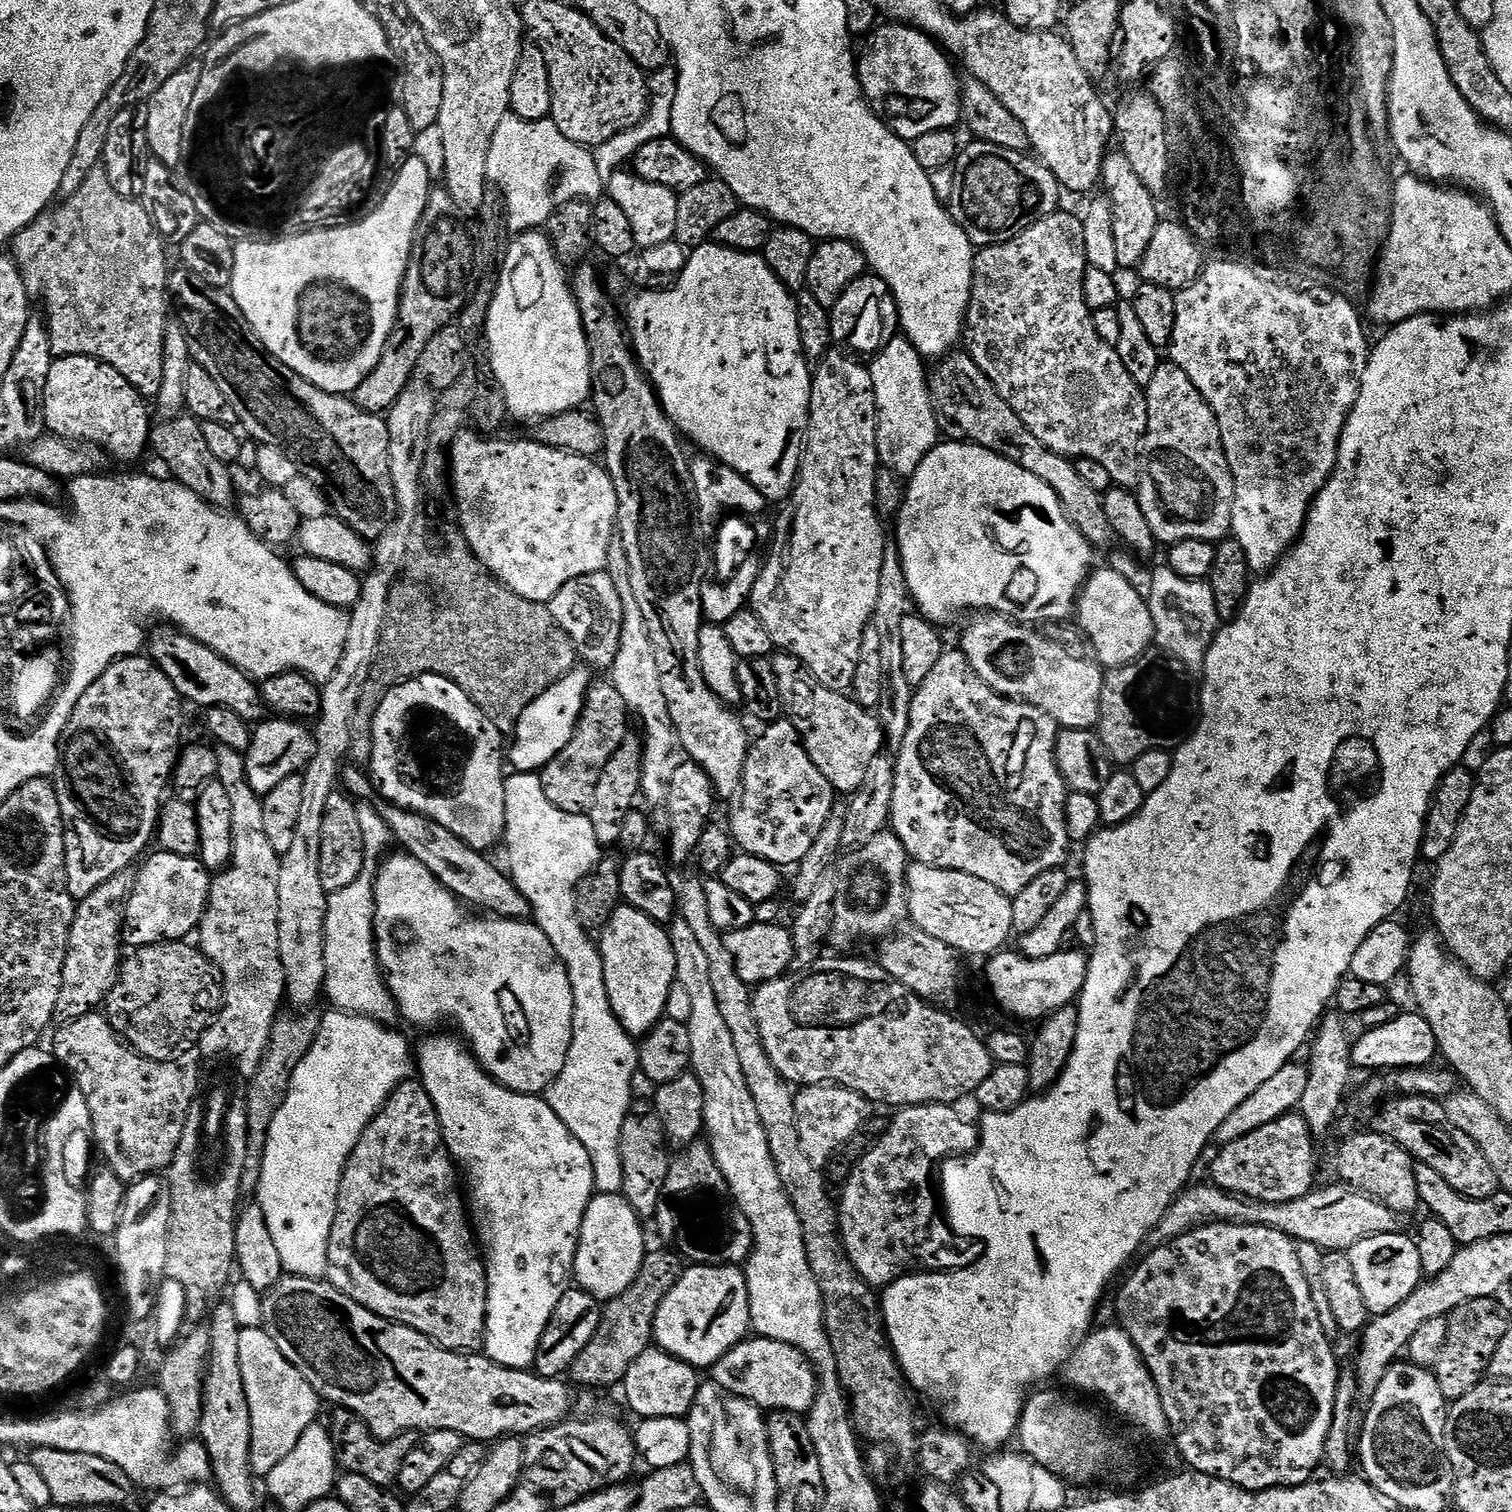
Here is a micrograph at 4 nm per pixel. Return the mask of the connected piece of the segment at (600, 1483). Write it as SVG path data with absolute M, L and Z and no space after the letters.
M596 1416L593 1420L569 1418L562 1424L553 1424L527 1437L523 1479L551 1503L553 1500L557 1509L562 1510L567 1504L577 1504L583 1496L593 1496L606 1488L623 1485L635 1464L638 1464L638 1453L633 1433L629 1429L627 1432L618 1421L608 1416Z

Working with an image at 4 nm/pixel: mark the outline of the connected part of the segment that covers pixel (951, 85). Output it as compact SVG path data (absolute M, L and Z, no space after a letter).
M884 22L867 33L865 40L864 53L858 56L860 85L868 105L891 132L913 142L931 131L952 130L961 123L962 84L956 81L957 69L932 37L907 24Z

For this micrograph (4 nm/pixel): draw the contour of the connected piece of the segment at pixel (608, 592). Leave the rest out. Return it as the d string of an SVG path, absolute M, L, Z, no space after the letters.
M606 570L582 574L582 578L566 582L566 586L562 586L562 590L558 590L558 594L554 594L547 605L554 622L576 648L577 657L589 669L611 669L620 645L620 623L624 607L622 598L618 598L618 586L614 586L610 574Z

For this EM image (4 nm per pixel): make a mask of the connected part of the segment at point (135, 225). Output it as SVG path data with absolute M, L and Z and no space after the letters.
M102 166L90 170L86 182L82 182L74 194L63 197L12 237L12 259L20 265L25 284L44 299L42 312L46 317L53 357L89 356L101 360L114 366L141 396L154 398L158 390L162 390L162 350L170 323L170 267L164 247L166 241L156 231L143 204L139 199L122 198L122 194L110 186L110 178Z

